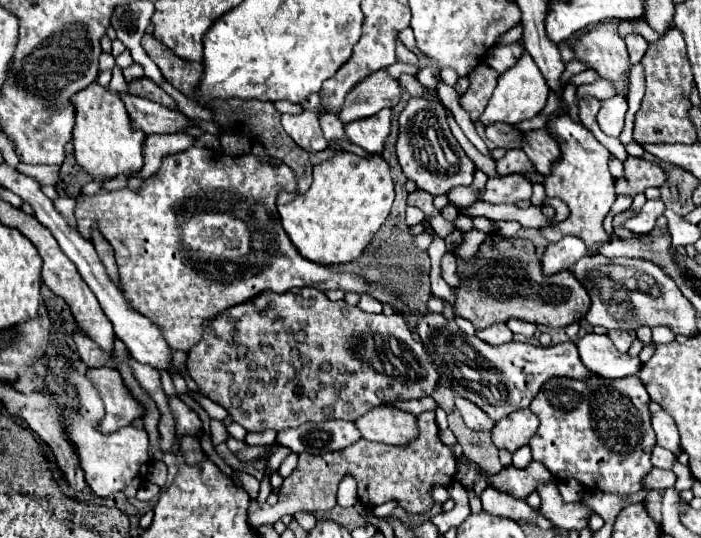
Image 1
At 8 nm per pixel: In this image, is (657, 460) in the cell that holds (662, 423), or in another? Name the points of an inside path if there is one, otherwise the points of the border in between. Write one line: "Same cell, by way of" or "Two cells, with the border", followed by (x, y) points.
Two cells, with the border (656, 445), (662, 446), (663, 448), (666, 448), (668, 451), (674, 452), (674, 455), (677, 456)

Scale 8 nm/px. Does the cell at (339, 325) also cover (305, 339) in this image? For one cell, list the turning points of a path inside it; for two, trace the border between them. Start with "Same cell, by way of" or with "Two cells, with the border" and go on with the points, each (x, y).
Same cell, by way of (322, 337)

